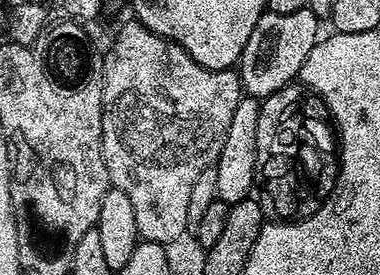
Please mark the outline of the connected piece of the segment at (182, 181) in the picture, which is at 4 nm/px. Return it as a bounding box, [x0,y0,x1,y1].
[102,18,243,246]

